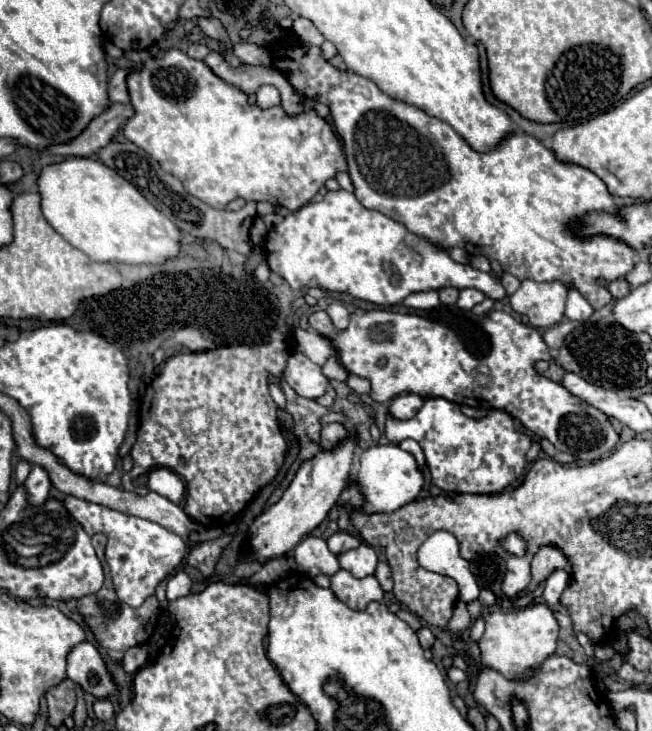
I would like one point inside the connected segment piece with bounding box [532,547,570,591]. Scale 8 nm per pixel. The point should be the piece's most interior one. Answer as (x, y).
(548, 559)

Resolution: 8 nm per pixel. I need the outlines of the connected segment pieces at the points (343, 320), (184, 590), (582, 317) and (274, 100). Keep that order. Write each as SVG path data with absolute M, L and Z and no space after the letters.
M334 301L334 303L330 303L330 305L328 305L326 313L330 315L330 319L332 319L332 323L334 323L334 327L336 327L338 331L346 331L350 311L348 311L345 304L340 301Z
M176 573L168 579L168 587L166 587L166 595L168 595L168 601L174 601L174 599L180 599L180 597L186 597L190 593L190 587L192 587L192 581L186 573Z
M570 289L568 301L566 301L566 317L574 319L574 321L586 321L592 313L594 313L594 309L590 307L590 303L576 289Z
M264 85L264 87L260 87L258 93L256 93L256 103L258 103L262 109L280 105L280 93L278 93L278 89L272 87L272 85Z

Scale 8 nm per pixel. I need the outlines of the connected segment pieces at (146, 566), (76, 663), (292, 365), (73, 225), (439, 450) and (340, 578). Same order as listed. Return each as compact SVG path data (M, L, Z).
M70 495L62 503L88 535L104 533L108 537L106 565L110 569L110 579L118 599L130 607L140 607L144 599L152 597L156 593L158 583L164 581L182 563L186 555L186 543L176 533L164 529L158 523L126 515L90 501L82 501Z
M86 641L78 643L76 647L72 647L72 651L68 651L66 677L98 699L112 697L118 691L102 661L102 655L94 645Z
M294 351L286 367L286 383L306 399L318 399L326 393L328 379L322 375L320 365L312 363L306 355Z
M74 157L42 169L38 177L46 221L94 263L162 265L180 253L180 229L124 177L96 159Z
M442 397L426 399L422 409L408 421L388 417L386 439L390 443L400 443L406 437L418 441L424 451L432 483L448 493L502 491L524 473L524 455L532 445L528 435L516 431L514 419L506 411L490 409L482 419L470 419L456 403Z
M340 569L332 577L330 589L342 603L352 607L354 611L364 611L364 607L368 607L368 603L372 603L372 601L380 603L384 597L384 591L374 575L356 579L356 577L352 577L352 573L348 573L344 569Z

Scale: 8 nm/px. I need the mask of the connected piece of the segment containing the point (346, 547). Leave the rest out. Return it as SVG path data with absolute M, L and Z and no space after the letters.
M340 531L340 533L336 533L336 535L332 535L332 537L328 539L328 549L330 549L334 555L340 555L340 553L350 551L350 549L356 549L358 545L360 545L360 539L352 537L352 535L344 533L344 531Z

